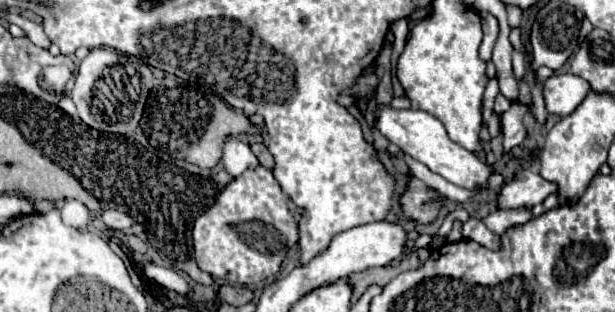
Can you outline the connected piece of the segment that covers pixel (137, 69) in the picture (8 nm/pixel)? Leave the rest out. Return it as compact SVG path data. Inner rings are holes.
M96 48L80 62L76 72L76 84L72 88L72 100L78 116L94 130L126 136L138 128L142 118L146 96L154 84L152 70L138 60L138 56L126 56L116 50Z

